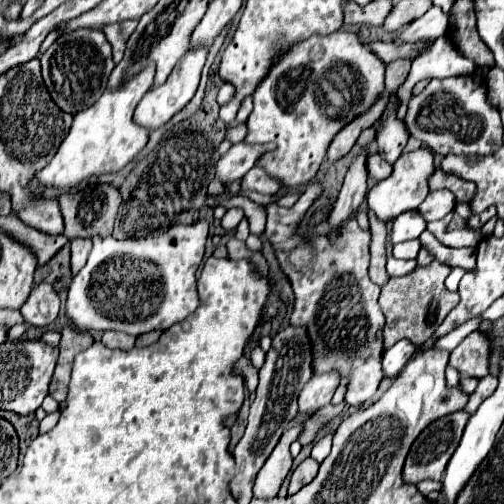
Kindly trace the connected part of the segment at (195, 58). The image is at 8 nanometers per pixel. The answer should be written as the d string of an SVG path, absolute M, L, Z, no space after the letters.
M198 49L198 51L186 53L186 55L178 61L178 65L174 67L174 71L172 71L170 77L166 79L166 83L160 85L160 87L156 87L156 89L152 89L152 91L148 91L148 93L142 97L142 101L138 103L138 107L136 107L136 111L134 111L134 123L138 123L140 127L146 127L146 131L154 131L154 129L166 125L178 111L182 111L182 109L190 103L190 99L194 97L194 93L196 93L196 89L198 89L200 71L202 71L202 67L204 67L206 53L208 53L206 49Z

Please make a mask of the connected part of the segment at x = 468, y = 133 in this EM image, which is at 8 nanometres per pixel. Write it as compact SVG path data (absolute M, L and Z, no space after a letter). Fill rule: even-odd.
M482 75L432 79L428 87L410 101L404 121L412 137L440 155L492 155L502 145L500 111L486 103L486 83ZM436 119L452 119L454 129L436 131Z

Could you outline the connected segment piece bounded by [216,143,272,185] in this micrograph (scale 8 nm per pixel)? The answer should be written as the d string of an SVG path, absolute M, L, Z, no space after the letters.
M238 143L232 145L230 151L218 161L216 165L216 177L228 185L236 179L242 179L246 175L246 171L250 171L256 163L256 159L264 153L270 151L272 145L246 145L246 143Z

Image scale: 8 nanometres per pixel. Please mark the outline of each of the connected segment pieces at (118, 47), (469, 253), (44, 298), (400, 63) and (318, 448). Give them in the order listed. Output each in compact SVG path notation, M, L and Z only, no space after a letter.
M124 21L121 24L110 24L108 27L102 29L104 35L106 35L106 39L110 41L110 45L112 45L112 49L114 49L114 61L116 61L116 63L122 59L124 49L126 49L126 41L128 41L128 37L134 33L136 25L138 25L138 21Z
M424 231L424 235L420 235L420 243L422 247L438 261L452 265L452 267L464 267L464 269L472 269L476 264L475 248L450 248L442 247L442 243L438 243L438 239L430 233Z
M48 283L34 285L28 301L20 309L26 323L36 327L52 323L58 317L58 311L60 311L60 297L56 295L54 287Z
M398 59L386 65L386 93L394 93L398 85L406 79L410 69L410 59Z
M326 433L322 439L318 439L312 447L312 457L316 457L316 461L324 461L326 455L330 453L330 447L332 447L332 433Z

